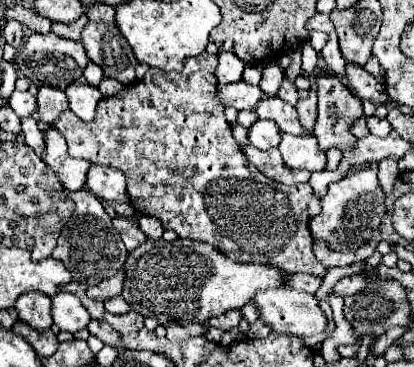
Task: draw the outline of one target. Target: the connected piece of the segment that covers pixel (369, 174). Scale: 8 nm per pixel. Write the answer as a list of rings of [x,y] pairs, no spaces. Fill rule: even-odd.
[[[366,166],[358,174],[328,186],[326,196],[322,198],[320,214],[310,218],[310,230],[316,242],[326,242],[330,250],[336,252],[354,252],[368,242],[372,232],[382,224],[382,218],[386,216],[386,200],[376,174],[378,166]]]

